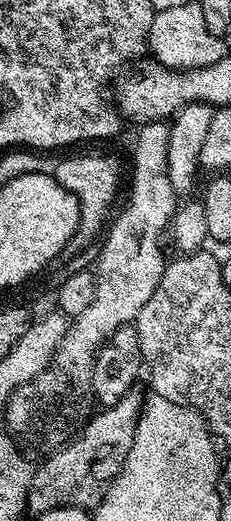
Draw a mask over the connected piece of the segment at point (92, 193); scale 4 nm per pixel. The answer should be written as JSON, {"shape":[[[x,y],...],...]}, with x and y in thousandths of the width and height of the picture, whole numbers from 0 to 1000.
{"shape":[[[351,296],[273,303],[242,319],[234,313],[229,336],[251,353],[281,357],[342,388],[333,441],[273,474],[268,497],[286,501],[368,482],[407,463],[416,466],[450,447],[515,357],[515,319],[498,305],[446,296]]]}

